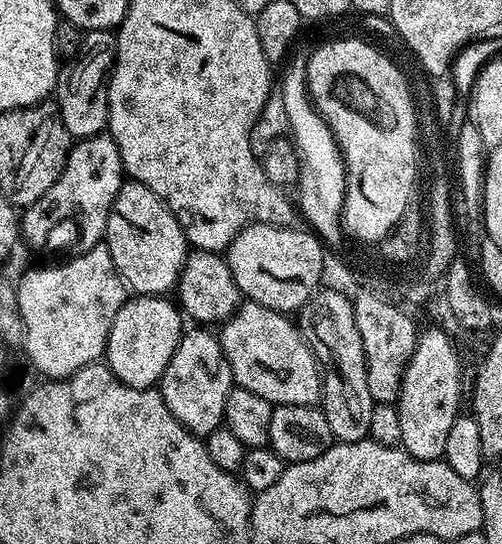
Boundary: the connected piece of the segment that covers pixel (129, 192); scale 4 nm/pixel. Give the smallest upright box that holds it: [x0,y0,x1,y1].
[103,179,190,295]

